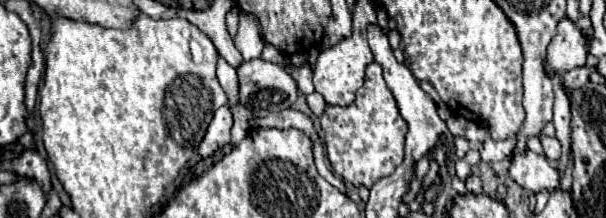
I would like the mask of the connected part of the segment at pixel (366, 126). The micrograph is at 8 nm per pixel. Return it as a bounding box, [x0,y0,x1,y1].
[320,62,408,188]

